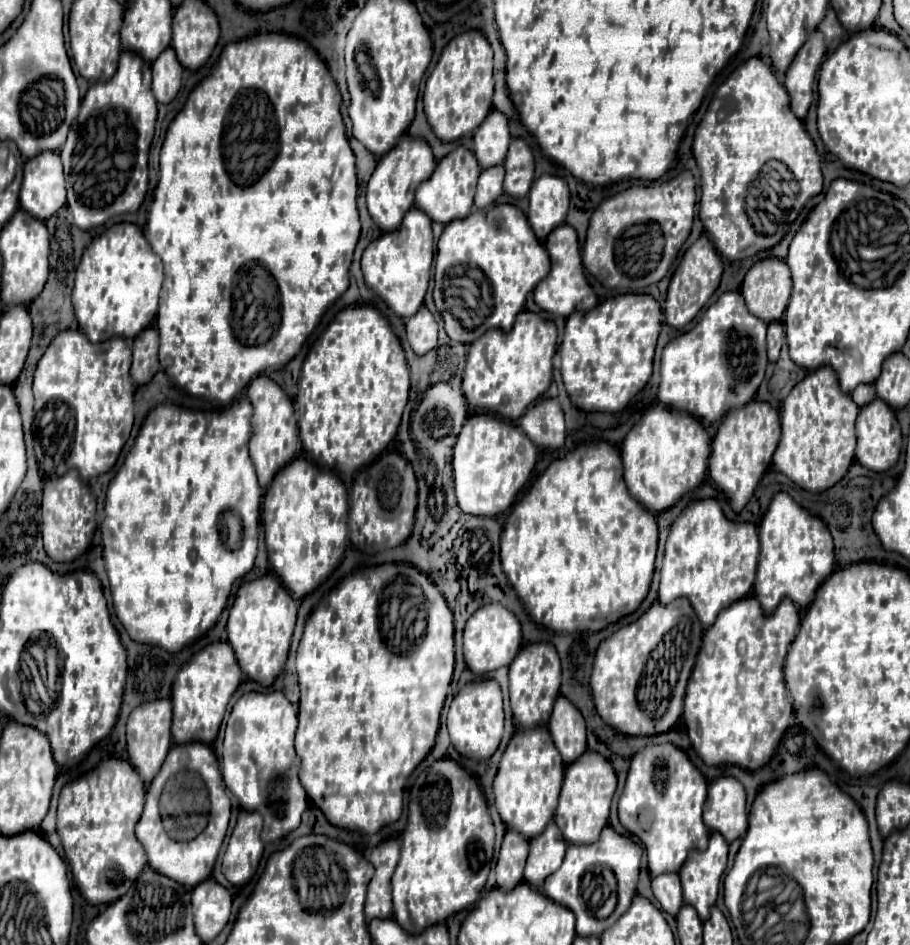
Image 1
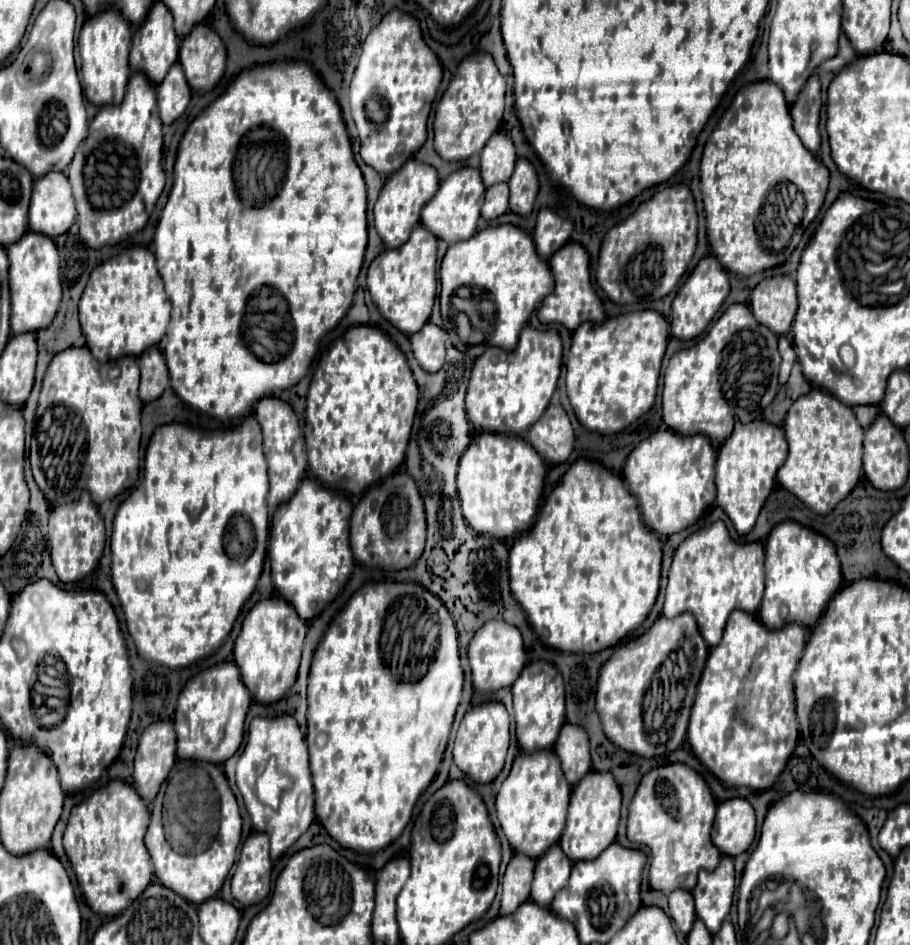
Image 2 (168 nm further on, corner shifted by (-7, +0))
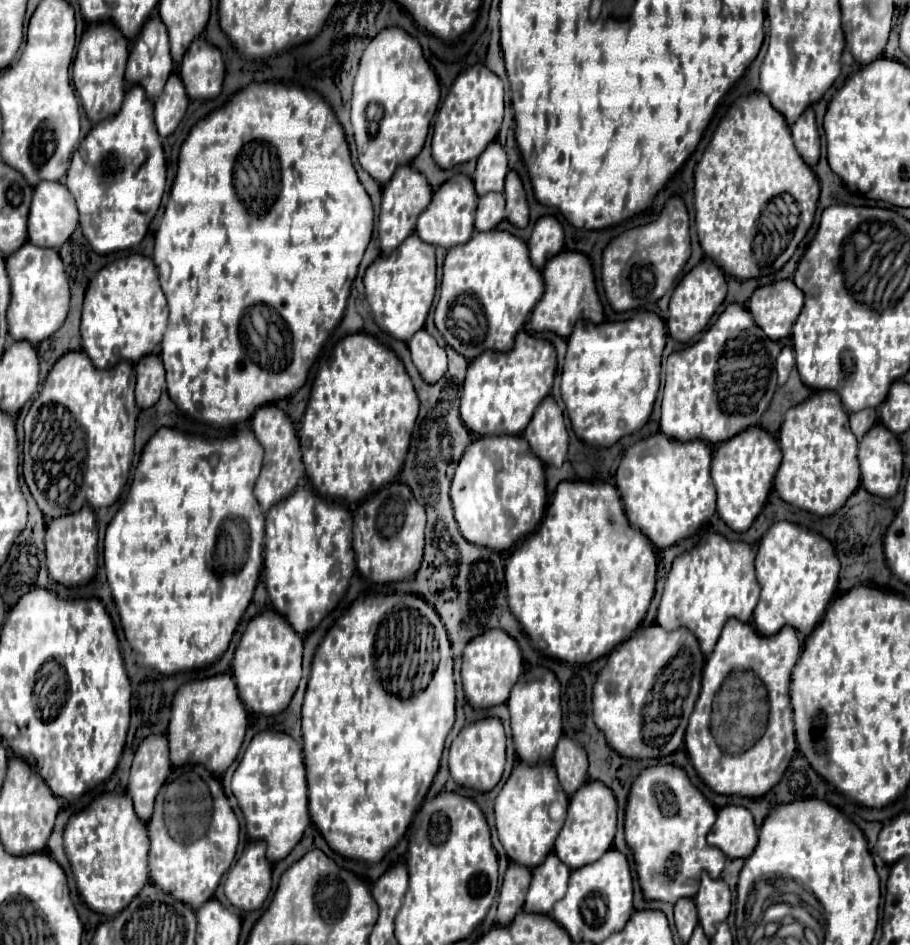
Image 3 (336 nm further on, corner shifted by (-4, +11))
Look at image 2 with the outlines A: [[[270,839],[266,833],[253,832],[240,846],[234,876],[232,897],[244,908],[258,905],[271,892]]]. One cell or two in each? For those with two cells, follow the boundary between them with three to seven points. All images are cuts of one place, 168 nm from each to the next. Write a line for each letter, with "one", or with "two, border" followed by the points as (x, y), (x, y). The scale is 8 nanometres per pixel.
A: one

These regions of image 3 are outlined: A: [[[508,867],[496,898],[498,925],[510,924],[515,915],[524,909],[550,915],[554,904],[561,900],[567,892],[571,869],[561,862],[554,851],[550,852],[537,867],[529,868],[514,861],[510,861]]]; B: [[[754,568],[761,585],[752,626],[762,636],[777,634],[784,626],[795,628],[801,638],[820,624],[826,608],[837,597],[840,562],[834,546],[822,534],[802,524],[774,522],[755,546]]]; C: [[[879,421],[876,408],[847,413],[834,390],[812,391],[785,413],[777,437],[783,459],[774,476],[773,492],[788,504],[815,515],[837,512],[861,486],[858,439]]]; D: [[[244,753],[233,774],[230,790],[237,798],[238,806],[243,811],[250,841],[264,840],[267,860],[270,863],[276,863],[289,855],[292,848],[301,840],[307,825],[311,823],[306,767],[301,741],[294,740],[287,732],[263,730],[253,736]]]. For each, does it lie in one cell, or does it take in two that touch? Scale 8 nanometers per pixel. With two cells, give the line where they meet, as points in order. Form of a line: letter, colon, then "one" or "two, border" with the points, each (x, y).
A: two, border (532, 868), (531, 878), (525, 893), (524, 908)
B: one
C: two, border (849, 413), (850, 430), (858, 438)
D: one

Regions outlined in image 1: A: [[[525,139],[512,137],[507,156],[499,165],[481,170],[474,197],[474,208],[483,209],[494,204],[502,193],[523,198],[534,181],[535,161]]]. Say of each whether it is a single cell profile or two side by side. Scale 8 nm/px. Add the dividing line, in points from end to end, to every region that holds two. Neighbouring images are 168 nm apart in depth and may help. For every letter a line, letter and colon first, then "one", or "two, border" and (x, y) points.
A: two, border (502, 164), (505, 171), (502, 186), (504, 192)

